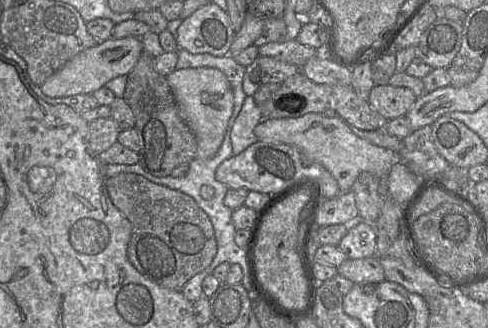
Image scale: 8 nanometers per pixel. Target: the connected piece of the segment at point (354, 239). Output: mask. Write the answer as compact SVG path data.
M361 222L348 230L338 248L350 259L372 257L376 253L376 240L374 223Z

